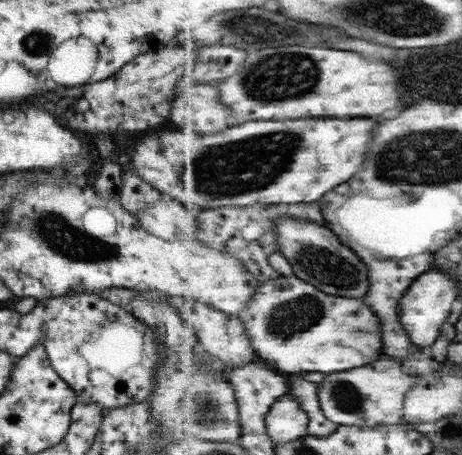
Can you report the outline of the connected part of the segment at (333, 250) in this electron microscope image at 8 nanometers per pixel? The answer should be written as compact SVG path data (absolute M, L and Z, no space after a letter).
M292 216L279 217L273 225L273 231L280 249L269 257L269 263L282 275L312 279L308 283L320 291L340 297L364 298L371 289L371 275L368 279L368 267L362 263L363 259L351 247L344 245L326 225Z

